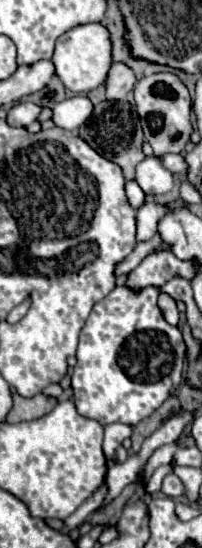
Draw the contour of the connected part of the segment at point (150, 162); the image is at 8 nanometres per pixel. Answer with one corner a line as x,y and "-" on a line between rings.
150,155
144,157
136,165
136,183
142,187
142,191
152,197
160,193
168,193
174,187
172,173
158,161
158,157

